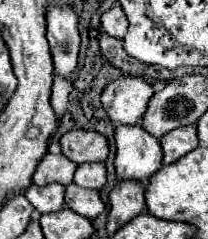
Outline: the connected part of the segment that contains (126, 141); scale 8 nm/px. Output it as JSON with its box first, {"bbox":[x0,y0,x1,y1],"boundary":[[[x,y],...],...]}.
{"bbox":[115,127,161,181],"boundary":[[[115,127],[115,169],[119,179],[143,181],[161,169],[161,145],[159,139],[149,135],[143,127]]]}

